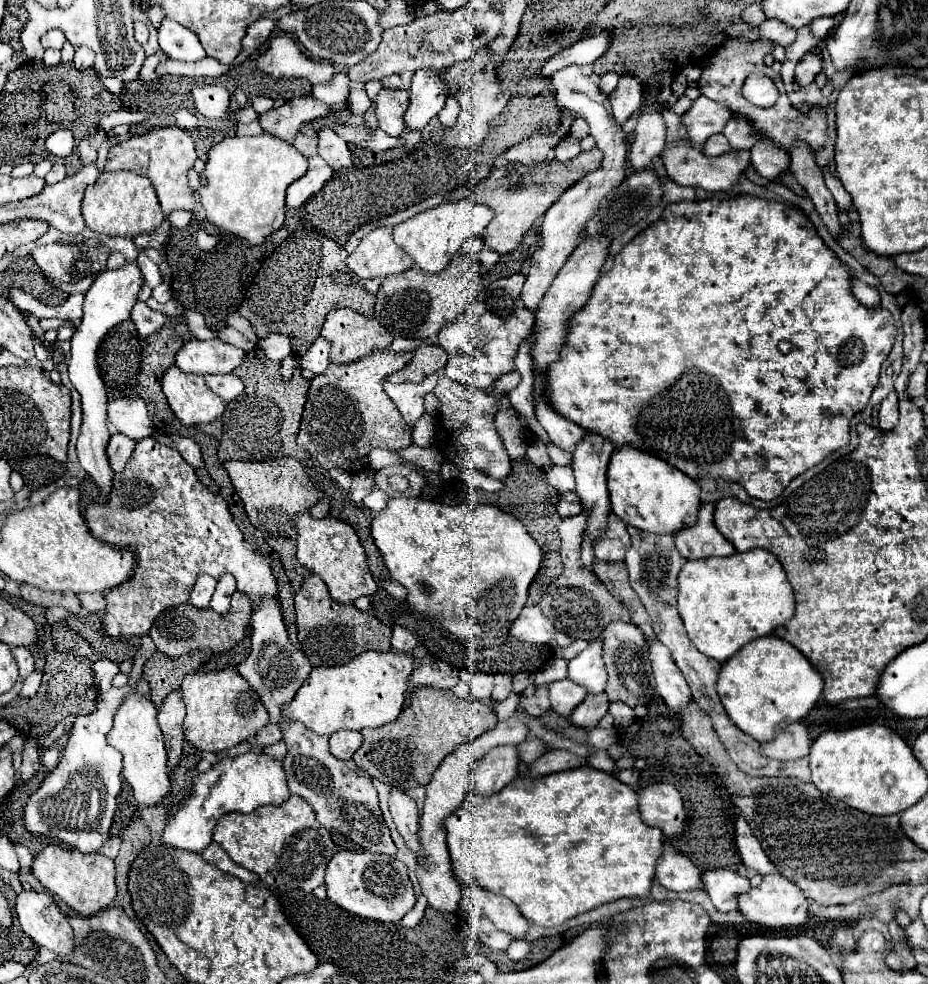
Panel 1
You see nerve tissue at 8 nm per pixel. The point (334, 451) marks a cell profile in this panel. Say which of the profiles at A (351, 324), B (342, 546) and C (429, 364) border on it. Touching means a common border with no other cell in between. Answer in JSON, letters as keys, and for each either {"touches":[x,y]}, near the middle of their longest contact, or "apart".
{"A":{"touches":[358,358]},"B":"apart","C":{"touches":[399,368]}}

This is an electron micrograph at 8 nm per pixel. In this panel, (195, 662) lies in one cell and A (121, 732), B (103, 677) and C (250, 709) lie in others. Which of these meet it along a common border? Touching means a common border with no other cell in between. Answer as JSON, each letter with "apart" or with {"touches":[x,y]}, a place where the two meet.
{"A":{"touches":[153,704]},"B":"apart","C":{"touches":[185,676]}}

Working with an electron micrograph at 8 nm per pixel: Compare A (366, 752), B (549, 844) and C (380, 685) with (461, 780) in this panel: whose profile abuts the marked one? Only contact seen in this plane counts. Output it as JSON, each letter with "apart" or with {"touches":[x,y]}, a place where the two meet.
{"A":{"touches":[456,749]},"B":{"touches":[446,839]},"C":"apart"}

